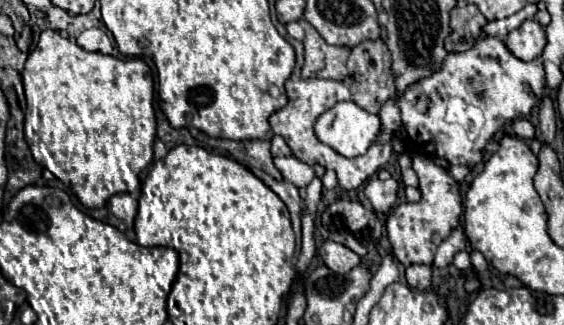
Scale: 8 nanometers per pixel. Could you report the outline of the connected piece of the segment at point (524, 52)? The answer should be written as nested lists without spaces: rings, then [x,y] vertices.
[[[525,20],[517,30],[509,32],[507,38],[507,48],[511,48],[511,52],[519,56],[519,60],[539,58],[543,54],[545,44],[547,36],[537,20]]]

